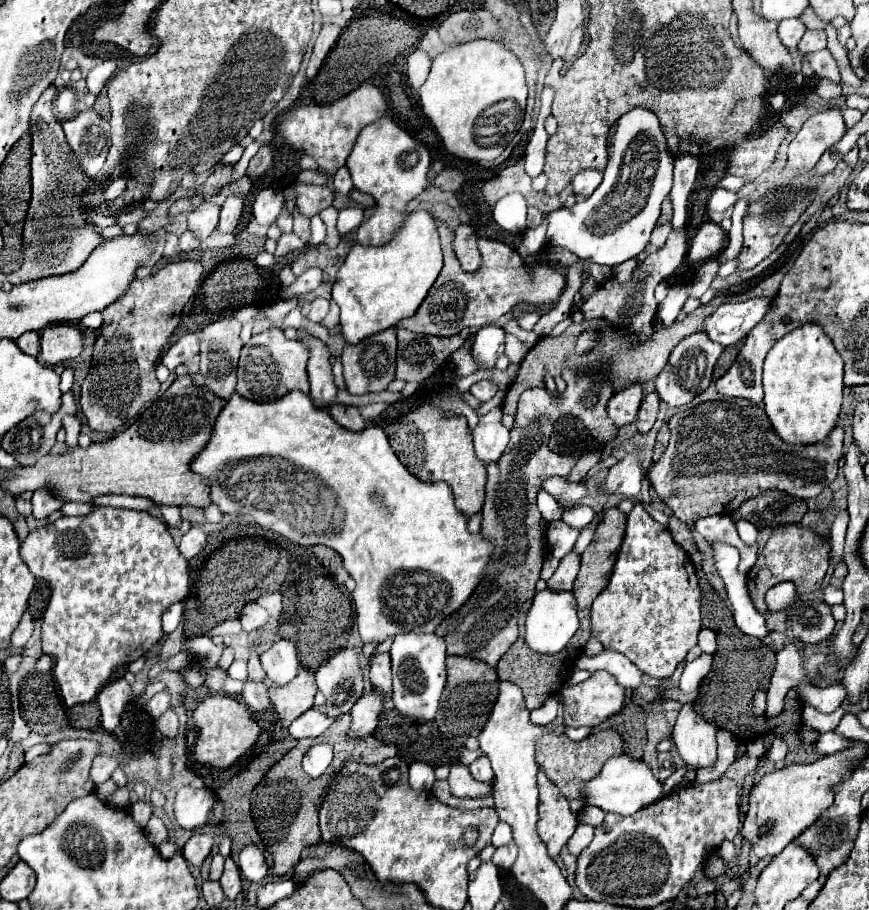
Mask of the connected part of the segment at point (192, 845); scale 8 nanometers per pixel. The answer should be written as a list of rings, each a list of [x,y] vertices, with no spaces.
[[[194,835],[194,837],[190,837],[184,845],[186,861],[200,867],[202,861],[206,859],[206,855],[212,851],[212,845],[214,845],[212,835]]]

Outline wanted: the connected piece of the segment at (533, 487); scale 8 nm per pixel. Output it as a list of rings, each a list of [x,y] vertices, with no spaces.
[[[564,369],[564,379],[568,383],[566,391],[560,393],[560,397],[552,397],[550,393],[534,393],[534,391],[524,391],[520,395],[518,401],[518,411],[516,411],[516,421],[514,427],[510,429],[510,443],[502,455],[502,459],[494,465],[488,465],[488,483],[486,483],[486,501],[484,501],[484,509],[482,509],[482,531],[480,535],[492,543],[494,553],[490,557],[486,575],[482,577],[480,585],[474,589],[472,597],[464,603],[462,609],[458,609],[456,613],[448,615],[438,627],[436,627],[436,635],[442,637],[446,641],[446,653],[448,655],[458,655],[458,657],[472,657],[472,659],[480,659],[486,665],[496,667],[498,659],[506,653],[506,649],[516,641],[518,637],[518,607],[524,601],[530,601],[534,597],[534,585],[540,577],[540,569],[544,563],[544,551],[546,551],[546,533],[540,529],[540,511],[536,507],[536,493],[542,485],[542,479],[550,477],[550,475],[560,475],[566,477],[570,473],[570,469],[574,467],[578,457],[564,457],[560,459],[560,455],[552,453],[546,445],[552,433],[552,425],[572,413],[572,417],[590,423],[588,429],[590,433],[598,439],[598,443],[606,444],[613,441],[618,435],[618,429],[614,427],[614,423],[608,419],[606,415],[606,403],[612,397],[612,387],[606,381],[604,375],[588,375],[588,377],[578,377],[574,375],[570,369]]]

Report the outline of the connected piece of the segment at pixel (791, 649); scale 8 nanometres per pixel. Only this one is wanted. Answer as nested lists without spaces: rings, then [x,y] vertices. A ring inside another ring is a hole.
[[[786,645],[776,653],[776,669],[772,675],[772,683],[768,689],[768,715],[778,715],[780,709],[784,707],[784,697],[786,693],[796,687],[800,681],[810,681],[816,683],[812,675],[804,675],[800,655],[794,645]]]

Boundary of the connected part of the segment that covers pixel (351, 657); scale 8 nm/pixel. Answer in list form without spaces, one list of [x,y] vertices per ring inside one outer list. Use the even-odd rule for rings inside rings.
[[[344,649],[330,657],[322,667],[316,669],[318,691],[326,697],[326,715],[336,719],[352,709],[362,697],[364,673],[358,663],[358,653]]]

